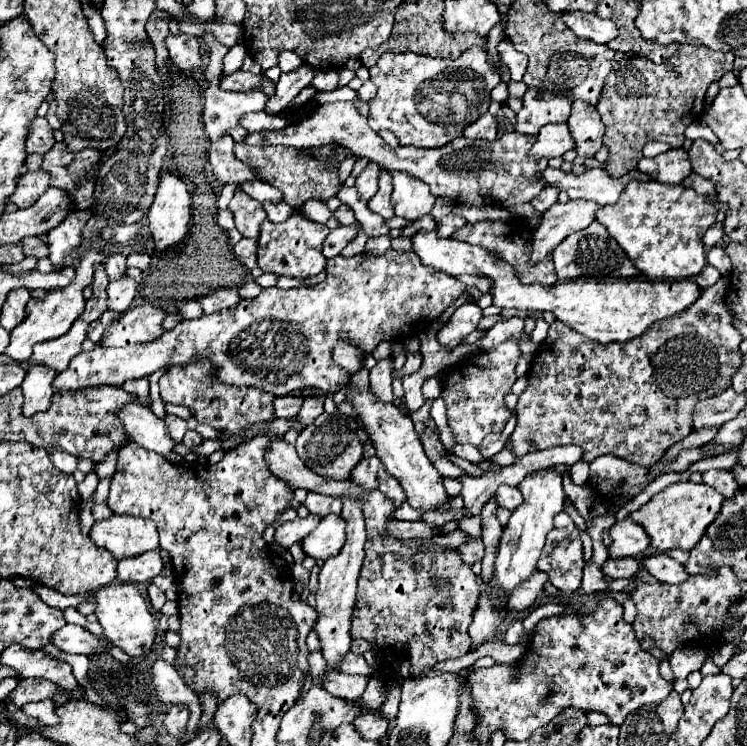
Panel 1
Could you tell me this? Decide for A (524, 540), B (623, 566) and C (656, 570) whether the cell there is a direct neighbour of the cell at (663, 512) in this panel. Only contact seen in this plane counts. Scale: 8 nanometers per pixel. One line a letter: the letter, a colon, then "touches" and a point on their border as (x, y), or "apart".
A: apart
B: apart
C: touches (659, 550)

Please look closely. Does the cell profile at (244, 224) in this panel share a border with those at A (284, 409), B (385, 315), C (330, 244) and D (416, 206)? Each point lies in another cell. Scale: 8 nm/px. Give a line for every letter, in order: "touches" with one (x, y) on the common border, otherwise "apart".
A: apart
B: apart
C: apart
D: apart

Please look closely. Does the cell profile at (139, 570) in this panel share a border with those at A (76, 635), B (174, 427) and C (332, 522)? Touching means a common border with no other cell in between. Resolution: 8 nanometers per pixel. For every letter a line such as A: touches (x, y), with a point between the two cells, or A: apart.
A: apart
B: apart
C: apart

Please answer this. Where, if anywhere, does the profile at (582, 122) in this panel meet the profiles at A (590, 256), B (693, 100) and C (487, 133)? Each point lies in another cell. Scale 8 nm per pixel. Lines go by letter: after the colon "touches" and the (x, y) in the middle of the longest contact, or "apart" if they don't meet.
A: apart
B: touches (602, 123)
C: apart

